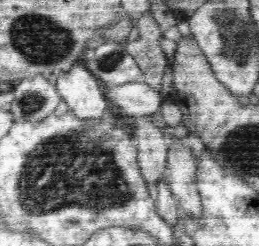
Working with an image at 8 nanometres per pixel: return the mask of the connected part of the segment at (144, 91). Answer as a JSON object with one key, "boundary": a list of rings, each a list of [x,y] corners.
{"boundary":[[[141,80],[116,86],[108,93],[108,101],[120,107],[126,116],[155,116],[164,101],[162,96]]]}

